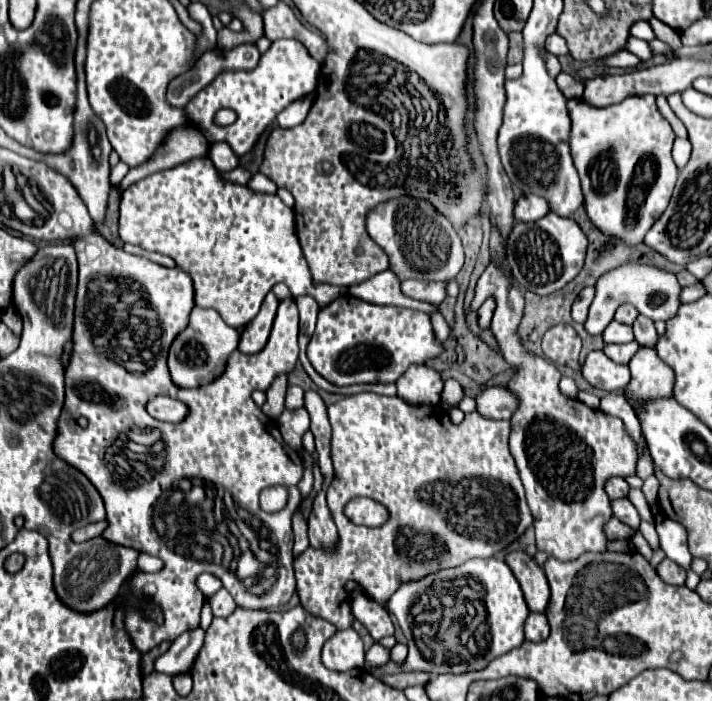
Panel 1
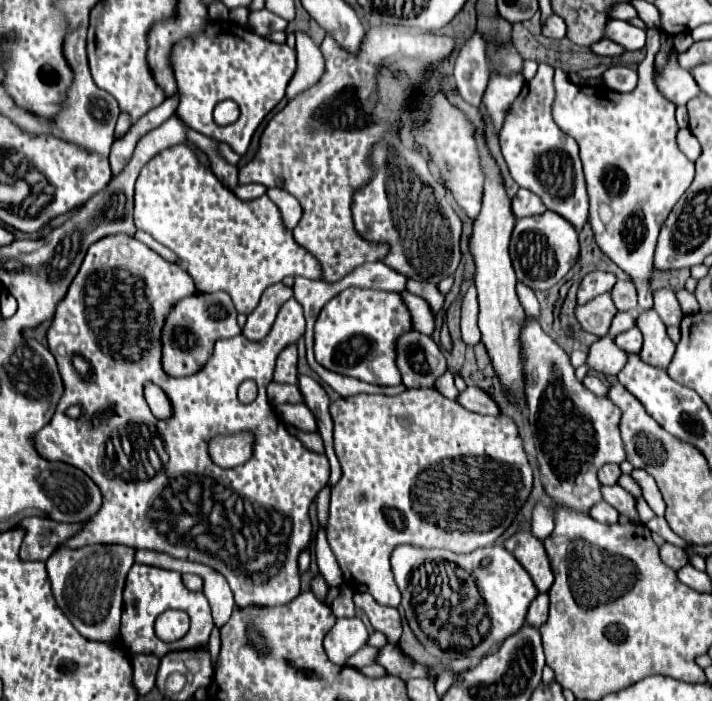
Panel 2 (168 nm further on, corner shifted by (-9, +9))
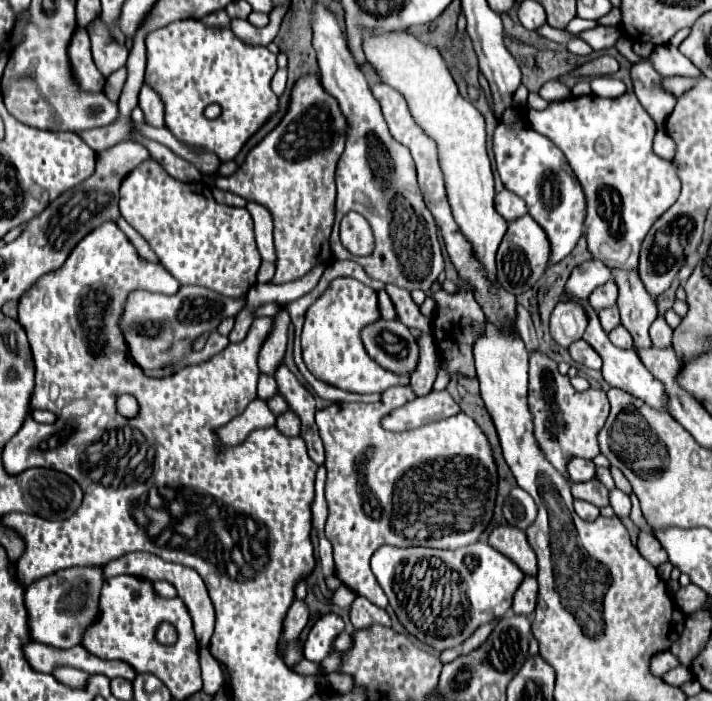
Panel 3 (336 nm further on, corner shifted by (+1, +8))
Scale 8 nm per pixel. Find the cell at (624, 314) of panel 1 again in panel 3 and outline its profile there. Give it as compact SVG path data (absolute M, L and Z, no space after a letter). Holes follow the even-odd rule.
M614 280L598 286L594 290L594 294L590 294L588 302L592 304L592 308L596 312L600 312L602 308L610 308L610 306L616 306L616 300L618 300L618 286Z

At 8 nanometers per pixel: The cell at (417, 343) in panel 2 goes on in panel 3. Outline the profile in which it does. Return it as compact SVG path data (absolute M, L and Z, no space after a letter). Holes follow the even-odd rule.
M380 318L378 322L374 322L374 326L368 326L366 330L362 330L362 342L374 362L378 362L382 368L386 368L398 376L412 376L412 372L418 366L418 356L420 356L418 340L416 340L416 336L412 336L408 326L404 326L398 320L390 322L390 320Z

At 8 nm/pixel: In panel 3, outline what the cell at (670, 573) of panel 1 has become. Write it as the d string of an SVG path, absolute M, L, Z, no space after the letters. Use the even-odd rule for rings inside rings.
M640 532L640 536L638 536L638 550L656 568L668 562L668 554L662 548L662 544L658 542L656 536L652 536L648 532Z

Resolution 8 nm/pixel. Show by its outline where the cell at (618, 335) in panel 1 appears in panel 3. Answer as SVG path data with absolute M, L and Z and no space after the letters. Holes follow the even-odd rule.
M612 306L612 308L606 308L606 310L600 310L598 312L598 318L600 318L600 324L604 328L604 332L612 332L618 324L620 324L620 314L618 314L618 308Z

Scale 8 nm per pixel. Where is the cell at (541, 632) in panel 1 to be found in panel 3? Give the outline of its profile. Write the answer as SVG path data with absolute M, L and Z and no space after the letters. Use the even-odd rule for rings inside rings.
M526 576L522 586L518 588L518 592L514 594L514 604L512 604L514 614L524 614L524 616L532 618L532 614L536 610L536 598L538 598L538 582L536 582L536 578Z

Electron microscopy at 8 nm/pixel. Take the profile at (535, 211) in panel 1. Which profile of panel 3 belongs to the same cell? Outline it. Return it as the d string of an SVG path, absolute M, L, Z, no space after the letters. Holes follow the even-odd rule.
M502 190L502 192L496 194L496 210L508 222L512 222L512 220L516 220L516 218L520 218L520 216L524 216L528 212L522 198L514 196L510 190Z

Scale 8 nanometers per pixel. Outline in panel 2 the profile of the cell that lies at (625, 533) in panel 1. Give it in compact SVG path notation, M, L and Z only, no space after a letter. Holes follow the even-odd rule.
M598 501L590 509L590 515L600 523L616 523L618 521L618 511L612 505L608 505L606 501Z

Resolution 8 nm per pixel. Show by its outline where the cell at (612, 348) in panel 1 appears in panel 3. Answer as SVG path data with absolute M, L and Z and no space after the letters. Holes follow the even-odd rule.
M616 326L610 334L608 334L608 338L610 338L610 342L614 344L614 346L618 346L618 348L632 348L634 344L632 344L632 336L630 336L630 332L624 328L624 326Z

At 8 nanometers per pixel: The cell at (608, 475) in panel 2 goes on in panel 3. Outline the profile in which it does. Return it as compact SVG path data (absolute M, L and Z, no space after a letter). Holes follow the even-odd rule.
M572 458L568 466L572 482L588 482L596 478L596 464L592 460L582 460L582 458Z

